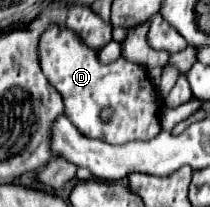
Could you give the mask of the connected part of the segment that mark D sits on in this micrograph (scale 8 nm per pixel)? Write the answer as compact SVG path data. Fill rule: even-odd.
M52 25L42 35L40 65L46 79L64 99L64 115L84 137L118 145L152 139L162 131L158 121L158 95L146 77L144 67L122 57L114 63L102 65L96 49L82 45L82 41L70 33L70 29L58 25ZM108 105L114 105L114 119L110 123L102 123L100 111Z

